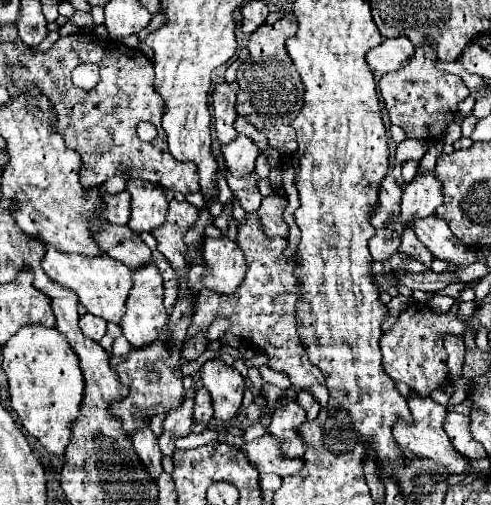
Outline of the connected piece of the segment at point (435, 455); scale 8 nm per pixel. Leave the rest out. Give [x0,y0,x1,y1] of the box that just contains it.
[392,392,468,474]

